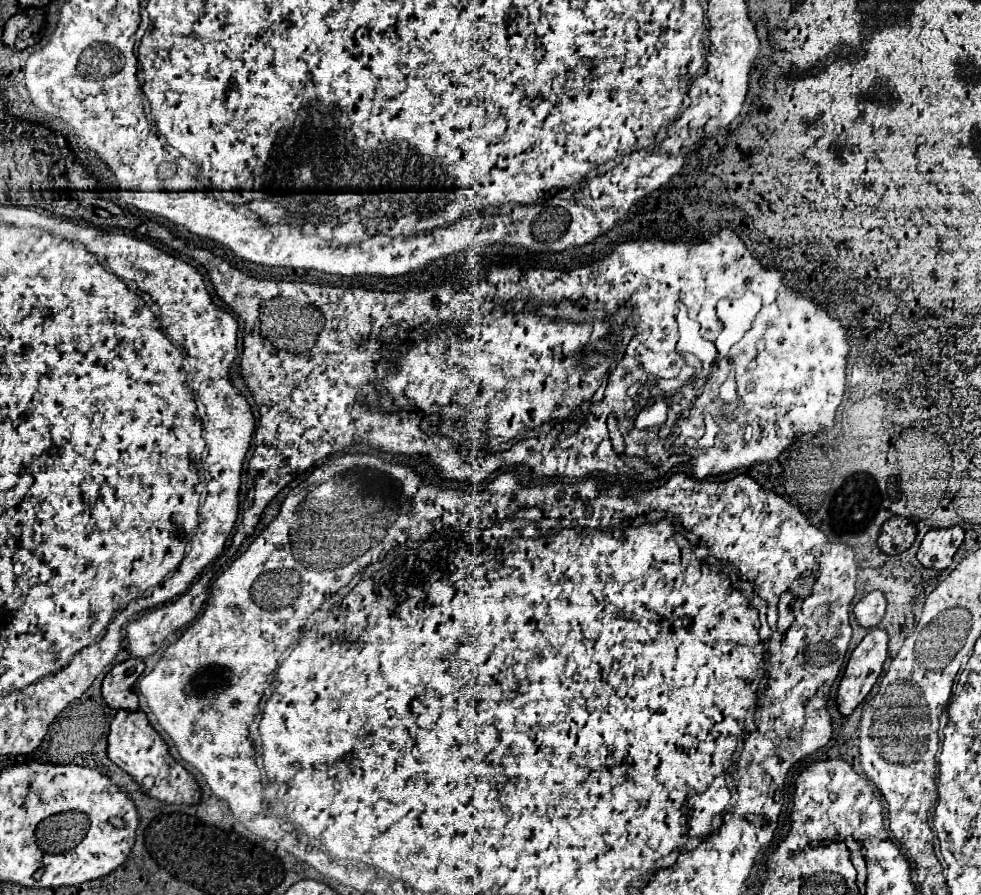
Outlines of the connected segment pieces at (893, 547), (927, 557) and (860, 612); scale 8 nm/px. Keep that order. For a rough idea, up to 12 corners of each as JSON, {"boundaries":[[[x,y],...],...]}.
{"boundaries":[[[904,516],[882,524],[878,546],[886,554],[910,548],[918,528]],[[960,526],[928,530],[920,564],[948,568],[962,540]],[[872,590],[854,606],[860,626],[880,624],[886,598]]]}

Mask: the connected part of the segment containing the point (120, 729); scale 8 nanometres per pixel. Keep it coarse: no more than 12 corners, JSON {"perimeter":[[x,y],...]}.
{"perimeter":[[118,710],[108,758],[166,804],[198,804],[200,788],[142,710]]}

